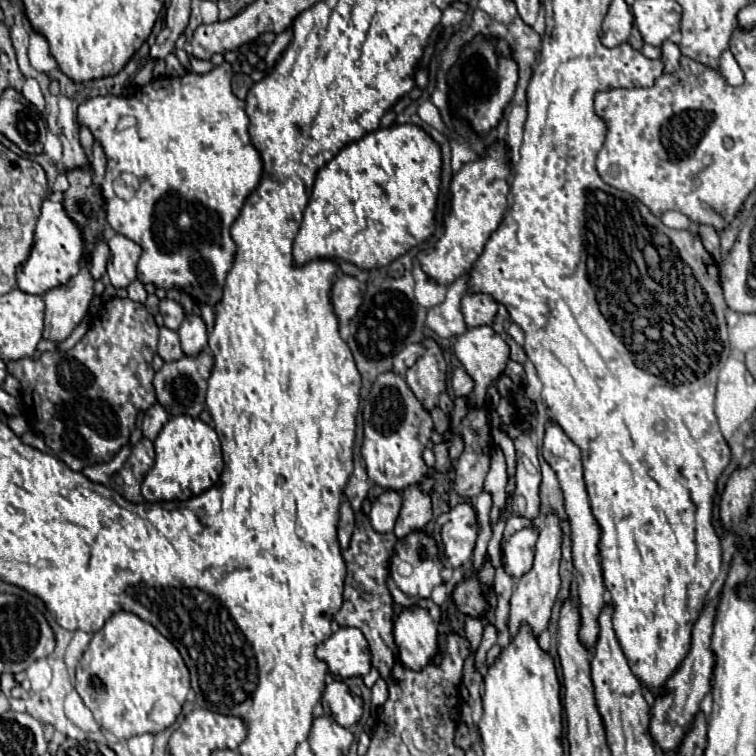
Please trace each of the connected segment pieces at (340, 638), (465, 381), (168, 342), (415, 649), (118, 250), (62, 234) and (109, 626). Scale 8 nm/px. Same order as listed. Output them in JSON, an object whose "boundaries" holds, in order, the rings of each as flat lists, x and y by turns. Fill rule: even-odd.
{"boundaries":[[[340,627,316,647,316,655,342,679,362,677,370,671,368,641,356,627]],[[456,369,452,373,452,389,454,389,454,395,458,395,458,397,468,397,470,395,472,379,468,377,468,373,464,369]],[[160,327,158,355,160,355,164,361,174,361,174,359,180,359,180,357,184,355,176,331,170,331,168,327]],[[420,599,414,607,408,607,400,613,394,622,394,641,398,647,398,657,408,669,422,669,438,653,438,623,440,607,432,599]],[[114,235,108,239,110,259,108,259,108,277,114,287,128,287,136,279,138,255,142,255,142,247,124,235]],[[46,199,42,203,42,211,36,223,34,247,28,261,18,269,18,287,32,295,44,295,48,289,56,285,64,285,72,275,80,271,82,261,82,233,74,221,68,219,64,207]],[[118,611,104,623,100,631,92,635,92,641,76,669,74,687,84,705,94,713,94,719,100,727,104,727,118,739,130,739,142,733,164,731,176,721,190,691,190,675,178,649,156,627,134,613]]]}

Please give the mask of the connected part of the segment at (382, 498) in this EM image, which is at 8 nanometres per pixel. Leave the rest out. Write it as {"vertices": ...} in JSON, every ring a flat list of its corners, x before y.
{"vertices":[[388,489,382,495,376,497,372,511,370,511,370,523,378,533,388,533,394,529,396,517,400,513,400,505,402,505,402,497,400,493]]}

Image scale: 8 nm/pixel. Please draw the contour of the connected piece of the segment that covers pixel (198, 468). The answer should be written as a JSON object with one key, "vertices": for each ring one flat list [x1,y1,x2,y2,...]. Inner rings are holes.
{"vertices":[[178,415,170,417,168,423,162,427,160,435,154,441,156,447,156,459,152,469,146,473,142,481,142,495,146,501,186,501,192,495,200,495,208,491,222,473,224,459,222,459,222,447,216,431,202,423,200,419,194,419,190,415]]}

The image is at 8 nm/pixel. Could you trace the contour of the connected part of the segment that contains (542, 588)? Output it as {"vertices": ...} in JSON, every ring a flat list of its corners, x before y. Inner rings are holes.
{"vertices":[[550,513,550,515,546,515,544,529,540,531,540,537,538,537,538,543,536,543,534,567,518,579,518,585,516,585,512,601,510,601,508,625,510,625,510,635,512,637,518,633,522,623,528,623,532,627,534,635,542,633,548,627,550,611,552,611,552,605,554,605,556,595,560,591,560,575,558,575,558,565,560,565,560,559,562,559,560,547,562,547,562,525,560,525,558,515]]}

